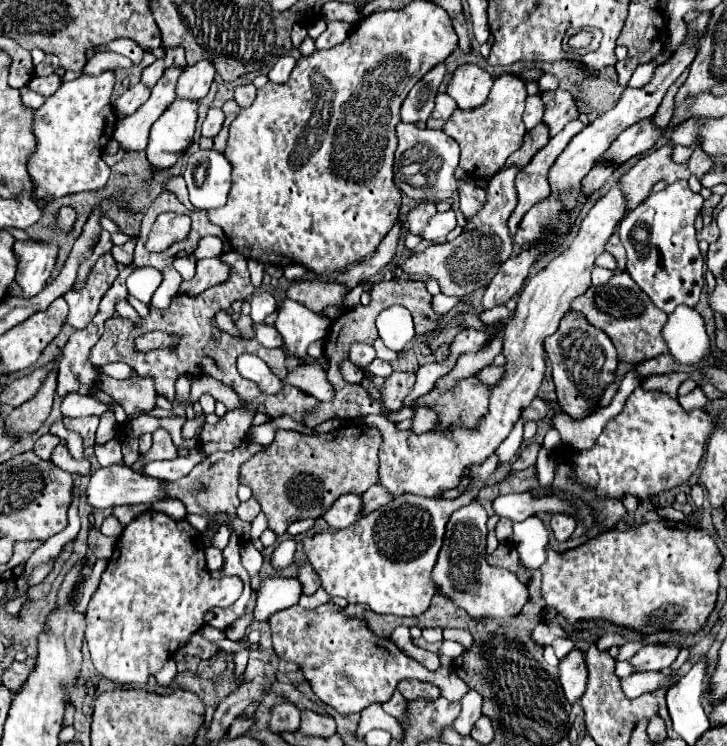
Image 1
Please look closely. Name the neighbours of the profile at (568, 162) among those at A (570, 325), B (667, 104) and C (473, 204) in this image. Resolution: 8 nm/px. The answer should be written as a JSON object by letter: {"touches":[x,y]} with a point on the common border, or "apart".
{"A":"apart","B":{"touches":[667,90]},"C":"apart"}

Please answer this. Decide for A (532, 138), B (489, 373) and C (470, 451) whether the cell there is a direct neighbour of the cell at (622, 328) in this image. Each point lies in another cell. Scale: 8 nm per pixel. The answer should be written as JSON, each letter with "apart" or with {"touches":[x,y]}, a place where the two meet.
{"A":"apart","B":"apart","C":{"touches":[578,295]}}

